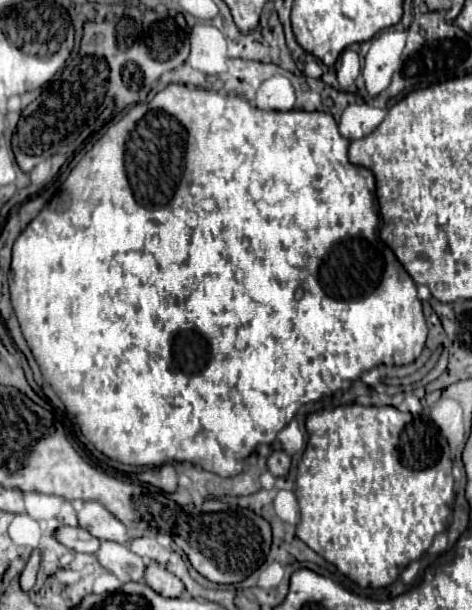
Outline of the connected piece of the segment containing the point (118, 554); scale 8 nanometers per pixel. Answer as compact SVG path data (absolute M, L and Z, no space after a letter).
M102 542L100 550L96 552L96 558L104 568L108 568L120 582L144 582L146 562L132 554L132 550L124 544L116 542Z

